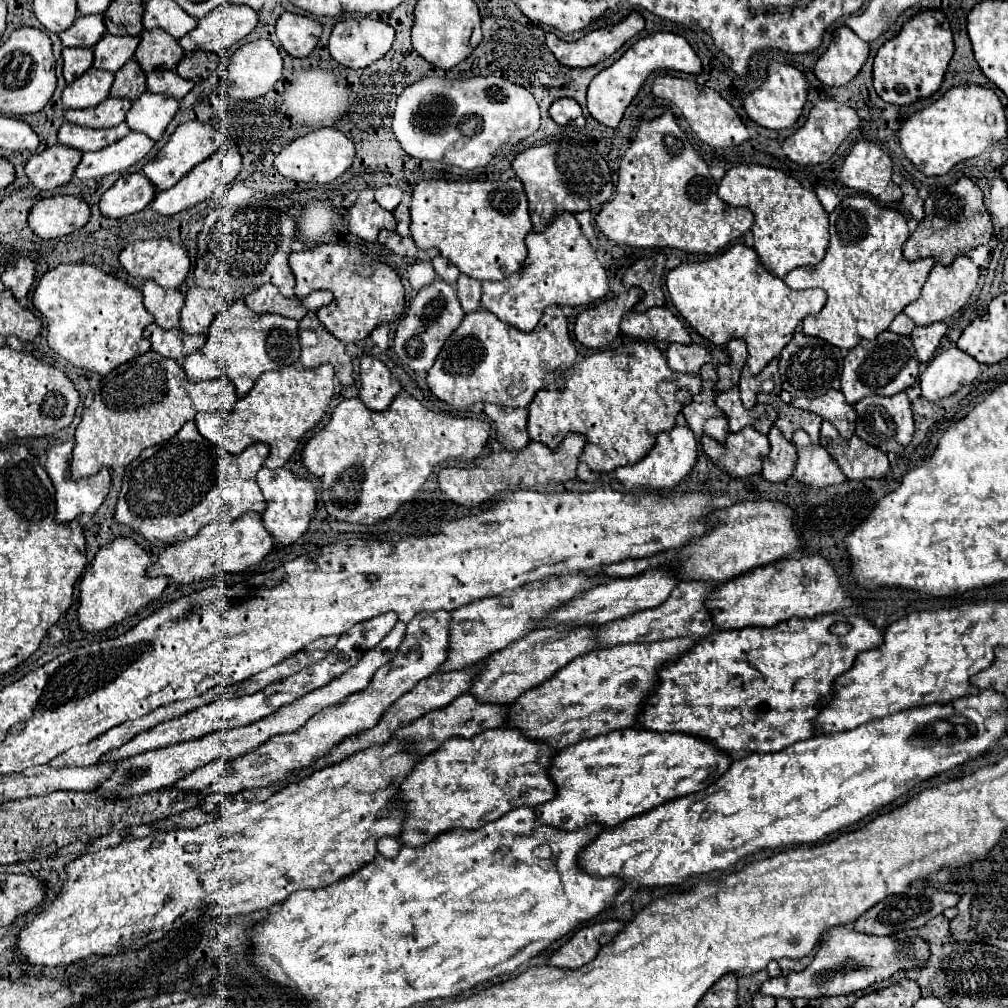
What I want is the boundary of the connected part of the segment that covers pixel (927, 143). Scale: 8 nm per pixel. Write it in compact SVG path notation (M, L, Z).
M980 84L950 88L940 100L914 112L898 130L902 150L916 168L928 176L942 176L954 164L980 156L990 144L1006 138L1006 116L996 92Z

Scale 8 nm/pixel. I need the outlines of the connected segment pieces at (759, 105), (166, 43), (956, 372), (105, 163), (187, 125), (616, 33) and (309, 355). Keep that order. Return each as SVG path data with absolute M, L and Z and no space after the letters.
M770 60L768 76L764 84L744 98L744 110L750 120L754 120L756 124L764 128L770 128L770 130L790 128L802 114L802 108L806 104L806 94L808 94L808 84L806 84L804 74L798 68Z
M162 28L144 30L140 34L140 44L134 54L144 72L152 72L156 68L170 70L178 64L178 60L182 60L182 56L184 50L180 48L178 40Z
M954 344L936 354L926 370L920 374L922 396L936 402L944 396L958 392L964 384L970 384L980 374L980 364L970 354L962 352Z
M130 132L114 146L106 146L98 152L84 152L80 164L76 166L76 176L80 180L102 178L112 172L122 172L132 164L140 162L154 146L154 140L142 132Z
M184 122L180 124L174 134L170 136L170 140L164 144L164 148L158 152L158 156L154 160L150 160L144 166L144 174L150 178L150 182L154 182L156 190L168 190L172 186L178 184L178 180L182 180L196 164L200 164L202 160L206 160L210 154L213 154L226 144L227 138L218 132L216 128L212 128L210 124L204 122Z
M632 12L616 26L592 30L576 42L564 42L556 34L546 34L546 46L564 66L594 66L608 56L612 56L626 40L636 36L644 28L644 18L640 12Z
M308 312L300 320L300 346L304 368L314 368L320 364L332 364L340 384L354 384L352 358L346 352L346 344L332 336L316 318L316 312Z

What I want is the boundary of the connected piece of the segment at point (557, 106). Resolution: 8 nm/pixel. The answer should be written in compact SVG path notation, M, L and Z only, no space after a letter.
M570 98L556 100L550 106L550 118L556 124L576 124L576 126L584 126L586 124L586 120L582 116L582 108L578 106L576 100L570 100Z

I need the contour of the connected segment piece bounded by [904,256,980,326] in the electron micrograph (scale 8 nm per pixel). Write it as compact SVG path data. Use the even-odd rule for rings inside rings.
M956 256L950 266L936 264L932 268L932 272L930 272L930 276L928 276L928 280L926 280L926 284L924 284L920 296L918 296L918 300L908 304L904 308L904 312L914 320L916 326L926 326L926 324L932 324L932 322L946 320L968 302L970 294L976 288L978 276L980 276L980 270L968 256Z

